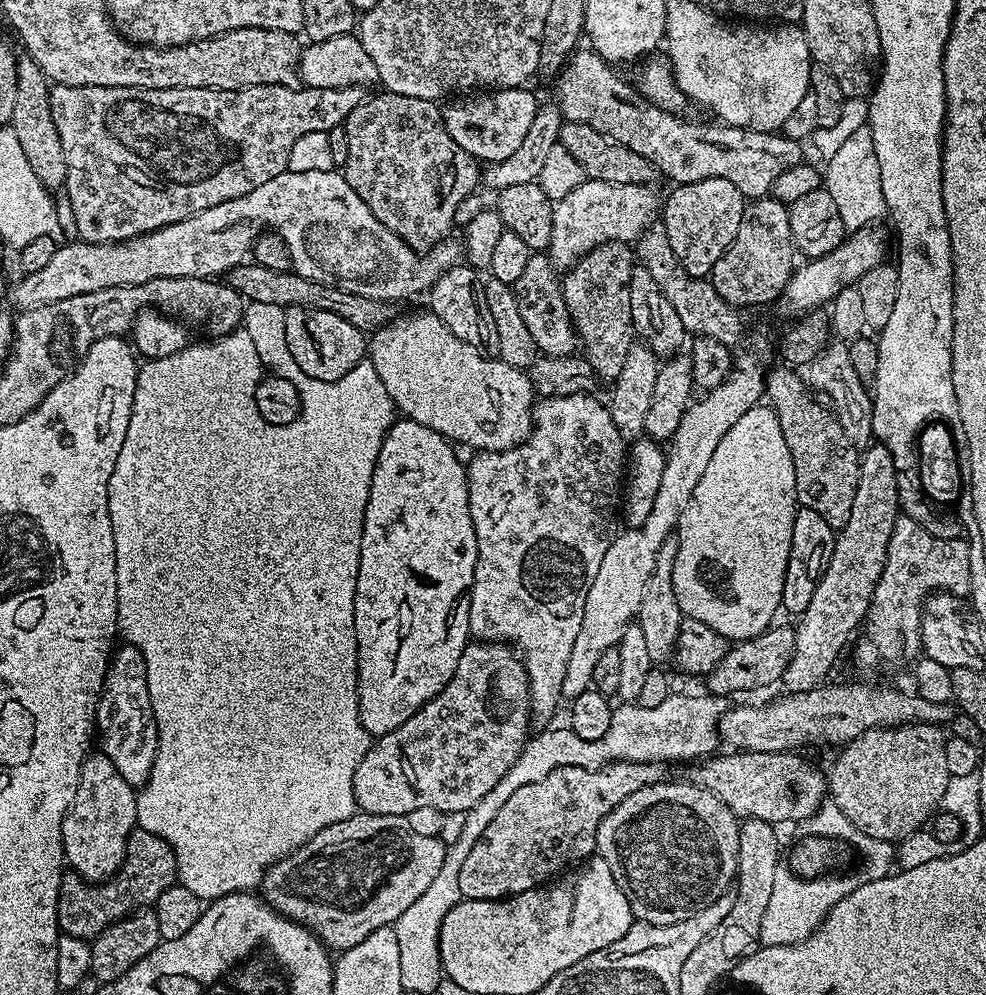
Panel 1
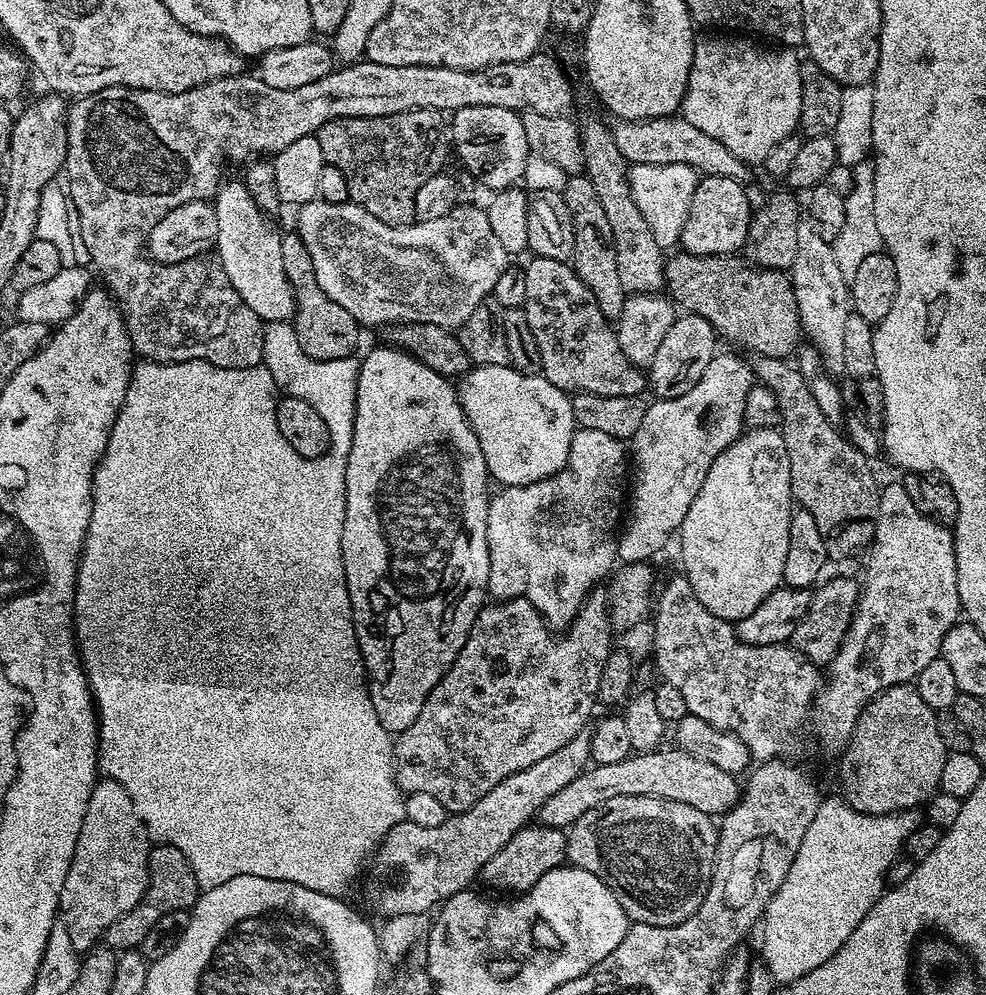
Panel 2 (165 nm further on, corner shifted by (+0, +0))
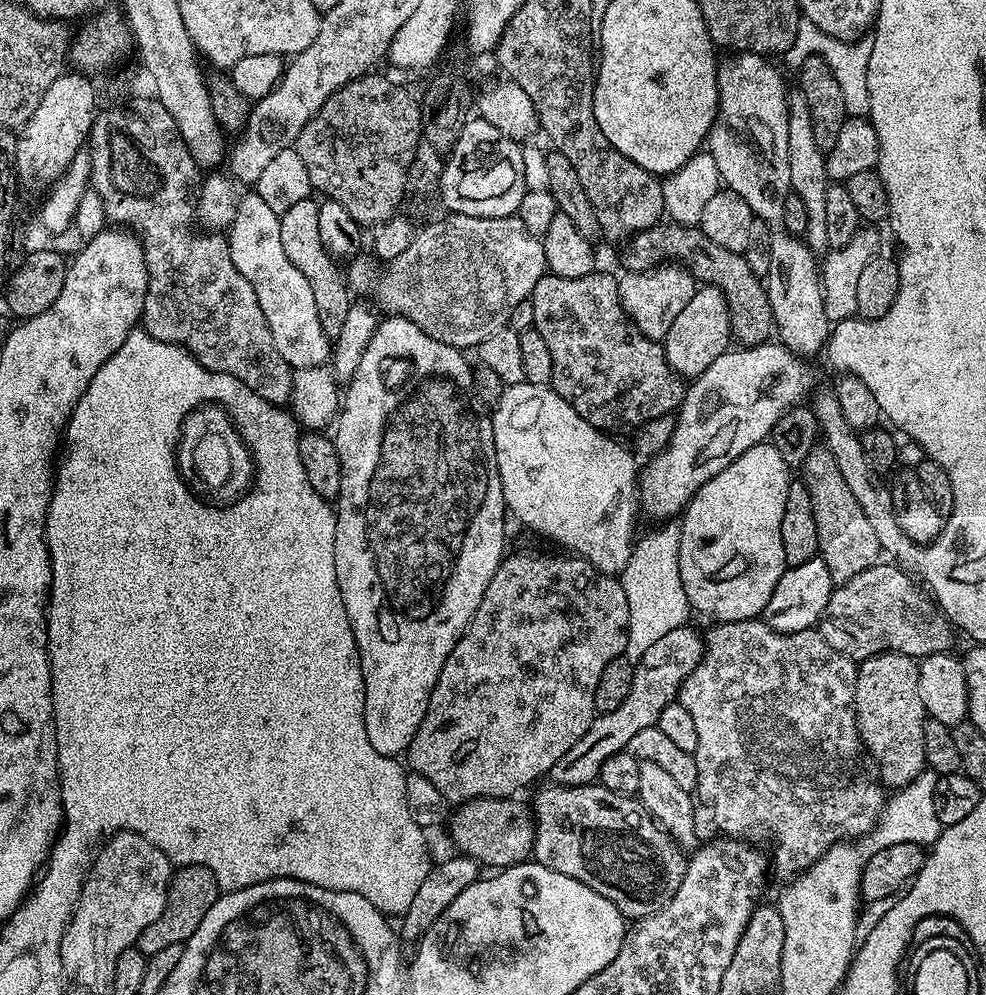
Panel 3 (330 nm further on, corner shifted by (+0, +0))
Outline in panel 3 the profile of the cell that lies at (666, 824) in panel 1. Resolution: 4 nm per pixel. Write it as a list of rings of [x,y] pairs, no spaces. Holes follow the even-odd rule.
[[[598,782],[569,788],[562,784],[547,787],[537,794],[534,803],[536,837],[532,856],[535,863],[590,886],[590,890],[602,894],[602,898],[610,898],[610,902],[614,902],[626,918],[659,912],[670,902],[670,898],[674,898],[684,881],[686,856],[680,853],[683,852],[681,845],[657,827],[652,817],[645,813],[643,804],[635,795],[623,796]]]

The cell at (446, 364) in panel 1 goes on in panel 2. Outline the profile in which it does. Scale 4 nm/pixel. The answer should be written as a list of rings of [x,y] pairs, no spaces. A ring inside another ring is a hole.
[[[478,364],[459,377],[458,395],[462,410],[482,446],[489,477],[495,483],[497,480],[497,485],[522,486],[538,482],[547,476],[553,476],[567,465],[572,433],[578,427],[576,416],[572,412],[569,393],[554,386],[543,374],[531,376],[508,364]]]

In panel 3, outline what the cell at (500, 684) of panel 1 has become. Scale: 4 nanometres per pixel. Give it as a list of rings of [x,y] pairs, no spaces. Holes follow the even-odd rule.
[[[560,554],[564,556],[512,556],[505,555],[500,561],[498,570],[494,574],[494,578],[490,578],[490,586],[486,586],[486,594],[482,594],[482,602],[478,606],[478,610],[470,618],[470,622],[465,626],[464,631],[460,634],[459,642],[454,646],[454,650],[446,658],[446,662],[442,666],[442,674],[438,678],[438,682],[434,686],[434,690],[430,694],[430,702],[426,714],[422,718],[422,726],[418,726],[418,734],[414,734],[414,738],[410,742],[406,753],[406,764],[411,771],[422,774],[422,778],[430,778],[430,782],[434,782],[434,786],[438,786],[438,791],[442,793],[442,798],[448,800],[449,805],[459,806],[465,804],[467,800],[474,798],[482,798],[483,796],[502,796],[512,798],[517,795],[519,788],[524,788],[527,784],[532,784],[535,780],[544,780],[548,775],[548,771],[554,766],[554,762],[558,762],[558,758],[562,758],[562,754],[566,754],[566,750],[570,750],[570,746],[574,746],[574,742],[578,742],[578,738],[582,738],[582,734],[586,734],[586,730],[590,730],[593,720],[596,719],[598,713],[596,711],[596,703],[594,702],[594,690],[598,690],[598,678],[602,678],[602,670],[606,670],[606,662],[610,662],[616,656],[624,655],[626,650],[626,642],[628,641],[628,631],[630,630],[630,602],[626,602],[626,590],[624,584],[616,576],[611,576],[605,572],[598,572],[593,564],[588,563],[583,558],[577,558],[572,554]]]

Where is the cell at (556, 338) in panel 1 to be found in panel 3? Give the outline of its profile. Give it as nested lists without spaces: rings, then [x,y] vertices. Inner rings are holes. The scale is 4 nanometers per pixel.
[[[593,270],[582,278],[562,278],[545,274],[534,286],[530,303],[534,310],[532,327],[542,334],[554,358],[554,374],[550,387],[590,426],[601,430],[628,428],[671,416],[679,409],[686,391],[685,377],[679,376],[666,362],[663,343],[646,338],[638,326],[630,323],[620,301],[617,277]]]

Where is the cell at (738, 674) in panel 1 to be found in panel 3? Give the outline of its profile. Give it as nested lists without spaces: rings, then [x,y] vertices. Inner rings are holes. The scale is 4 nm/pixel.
[[[881,562],[870,566],[862,570],[862,574],[856,574],[854,578],[833,587],[818,631],[822,638],[826,638],[826,642],[830,642],[830,646],[834,646],[834,650],[838,650],[838,654],[857,662],[883,652],[901,652],[913,658],[933,656],[939,652],[951,653],[952,643],[957,636],[952,621],[940,611],[940,605],[935,599],[895,562]]]

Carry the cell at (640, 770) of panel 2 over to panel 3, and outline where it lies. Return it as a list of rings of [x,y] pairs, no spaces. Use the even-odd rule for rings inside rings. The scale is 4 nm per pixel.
[[[483,796],[467,800],[465,804],[459,805],[451,813],[447,821],[446,829],[452,835],[452,844],[457,853],[471,856],[477,864],[488,870],[499,870],[509,868],[515,864],[523,864],[532,856],[532,847],[536,837],[536,821],[531,807],[528,808],[520,801],[520,798],[505,798],[502,796]]]

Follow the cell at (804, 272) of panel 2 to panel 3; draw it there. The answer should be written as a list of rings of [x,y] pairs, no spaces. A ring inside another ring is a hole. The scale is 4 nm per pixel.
[[[799,90],[788,93],[788,133],[786,134],[786,158],[790,158],[790,186],[792,192],[802,198],[806,206],[806,230],[803,239],[808,249],[814,254],[824,254],[829,251],[826,238],[826,190],[830,183],[826,162],[826,153],[820,149],[814,139],[814,122],[810,120],[810,106]]]

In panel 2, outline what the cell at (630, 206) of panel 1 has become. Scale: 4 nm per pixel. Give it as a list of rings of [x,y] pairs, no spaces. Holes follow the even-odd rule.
[[[633,164],[628,169],[628,181],[630,182],[630,194],[634,202],[638,202],[638,210],[642,210],[648,223],[648,231],[654,234],[658,246],[665,250],[675,249],[680,242],[682,226],[686,224],[690,198],[694,198],[694,190],[700,181],[696,169],[685,164]]]

